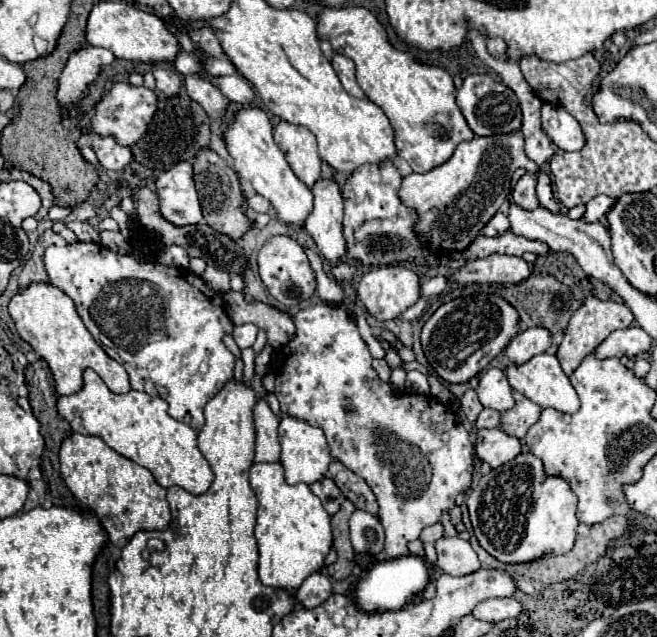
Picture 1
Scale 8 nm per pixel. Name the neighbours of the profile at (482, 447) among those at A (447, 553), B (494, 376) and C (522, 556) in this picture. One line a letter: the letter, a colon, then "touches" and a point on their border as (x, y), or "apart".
A: apart
B: apart
C: touches (506, 462)

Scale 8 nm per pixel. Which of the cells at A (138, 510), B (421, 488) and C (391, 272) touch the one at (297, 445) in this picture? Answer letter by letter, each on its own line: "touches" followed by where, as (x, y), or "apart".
A: apart
B: touches (313, 426)
C: apart

